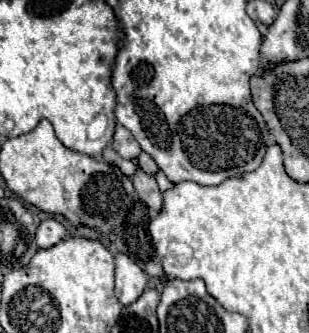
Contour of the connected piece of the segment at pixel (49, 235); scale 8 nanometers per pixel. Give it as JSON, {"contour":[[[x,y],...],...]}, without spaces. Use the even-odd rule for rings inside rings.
{"contour":[[[47,218],[37,226],[35,240],[37,240],[39,248],[51,248],[53,244],[61,242],[65,238],[65,234],[67,232],[65,232],[65,226],[61,222],[57,222],[55,218]]]}

